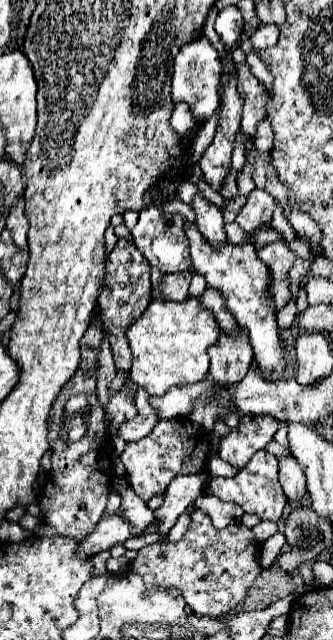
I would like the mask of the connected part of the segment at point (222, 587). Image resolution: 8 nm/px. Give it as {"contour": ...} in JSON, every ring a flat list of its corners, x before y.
{"contour":[[196,509,192,513,192,525,180,541,154,543,140,549,130,569,138,573,146,585,176,587,196,615,224,617,246,597,246,589,258,577,262,567,258,565,258,541,252,529,242,523,228,525,224,529,224,545,216,545,218,535,220,533,212,527,210,517]]}

